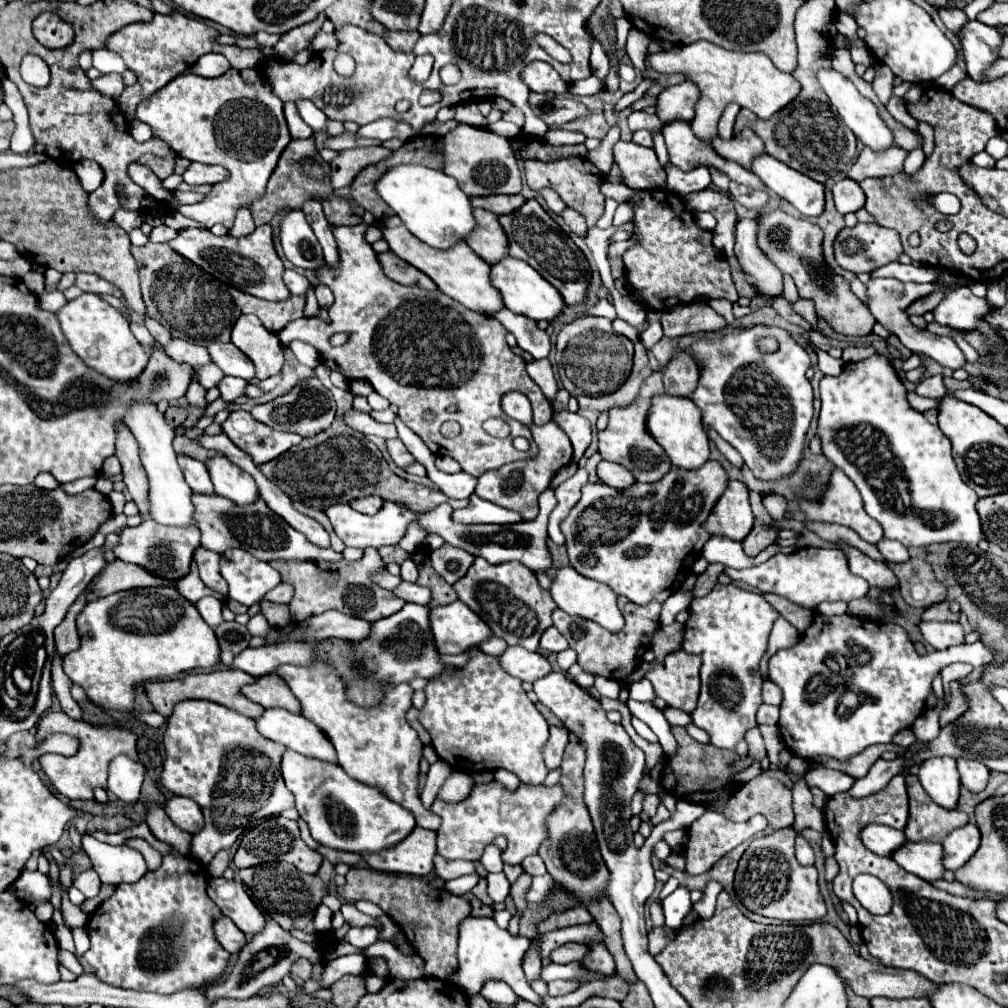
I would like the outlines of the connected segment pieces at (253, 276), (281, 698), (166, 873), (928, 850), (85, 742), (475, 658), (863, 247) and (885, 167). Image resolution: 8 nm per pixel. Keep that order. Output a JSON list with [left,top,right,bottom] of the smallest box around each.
[[170,224,290,302],[242,674,300,714],[84,852,230,994],[892,842,944,882],[38,712,138,800],[418,646,548,784],[834,224,902,274],[848,146,908,182]]

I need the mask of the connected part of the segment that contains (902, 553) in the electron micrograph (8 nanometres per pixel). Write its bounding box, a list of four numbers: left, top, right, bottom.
[876,538,910,562]

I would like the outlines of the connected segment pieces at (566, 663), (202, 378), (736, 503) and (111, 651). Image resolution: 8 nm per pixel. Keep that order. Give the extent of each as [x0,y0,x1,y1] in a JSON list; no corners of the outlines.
[[556,648,576,672],[192,364,224,390],[704,480,754,542],[64,586,220,712]]

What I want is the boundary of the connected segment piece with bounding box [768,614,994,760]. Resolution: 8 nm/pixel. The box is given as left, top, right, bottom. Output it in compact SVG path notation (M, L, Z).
M814 614L810 628L804 630L798 644L792 648L778 650L768 662L768 676L782 688L784 700L780 704L780 734L788 750L798 752L804 760L816 756L832 756L848 760L860 754L872 744L888 744L894 734L910 726L926 708L926 698L932 688L936 672L952 662L965 662L973 667L986 666L994 660L994 650L988 650L982 642L950 646L942 652L920 656L914 650L908 634L894 622L864 620L850 614L824 616Z

